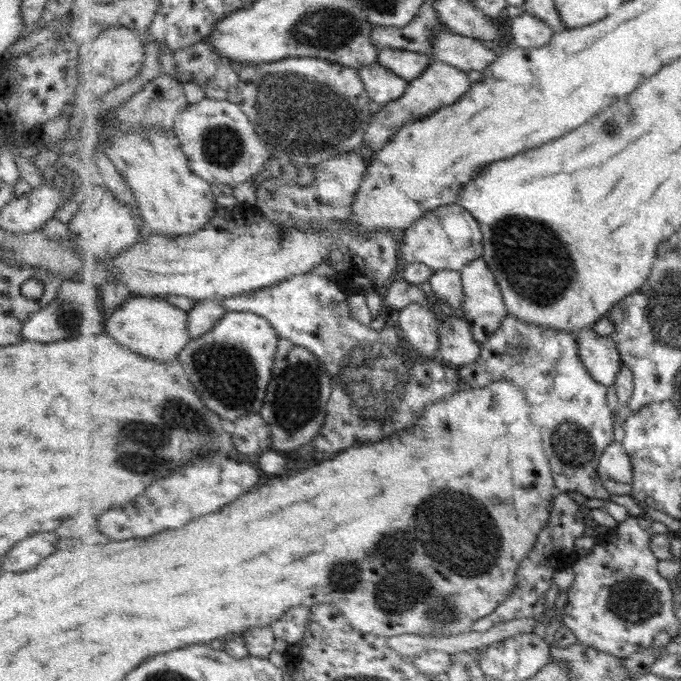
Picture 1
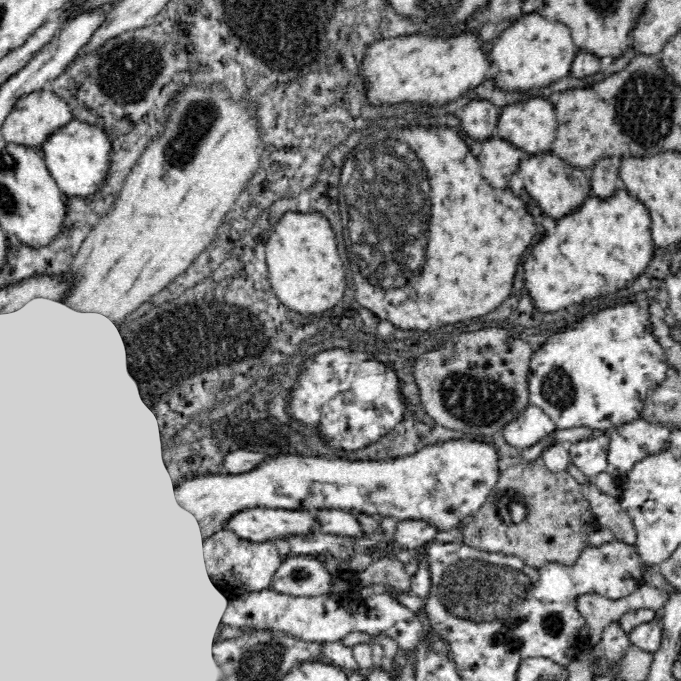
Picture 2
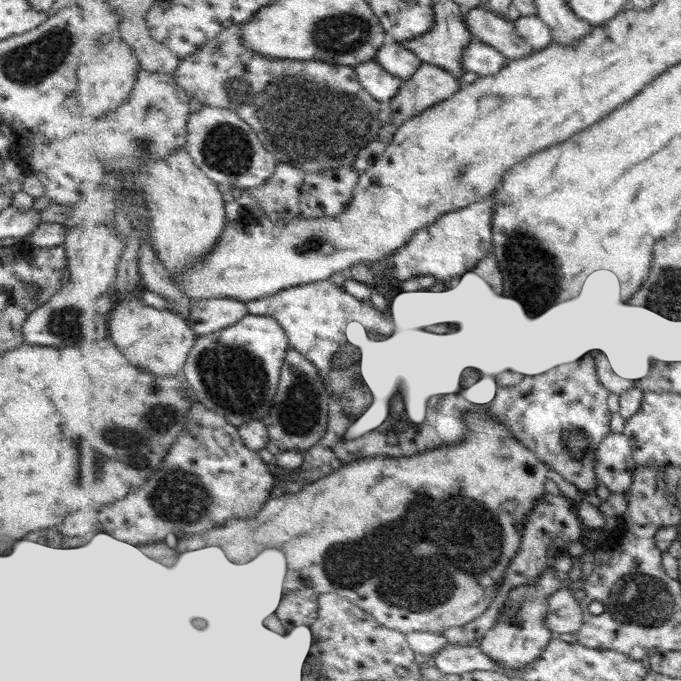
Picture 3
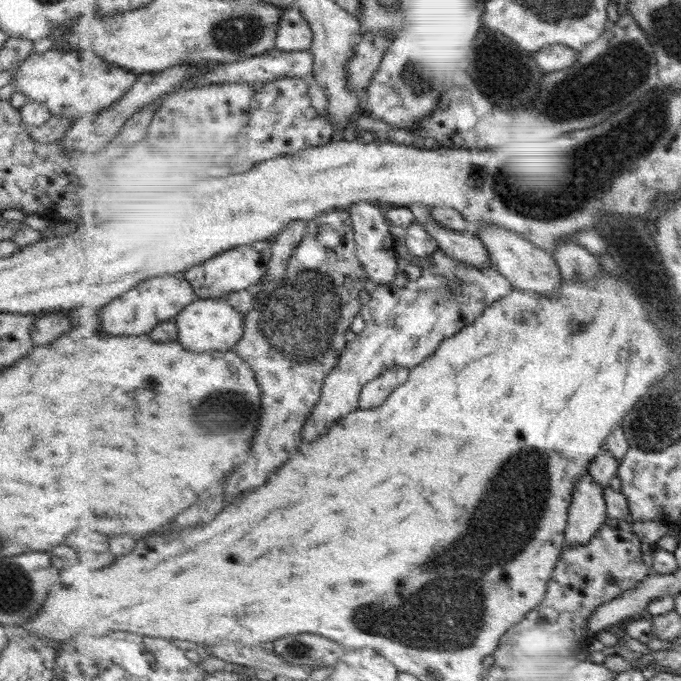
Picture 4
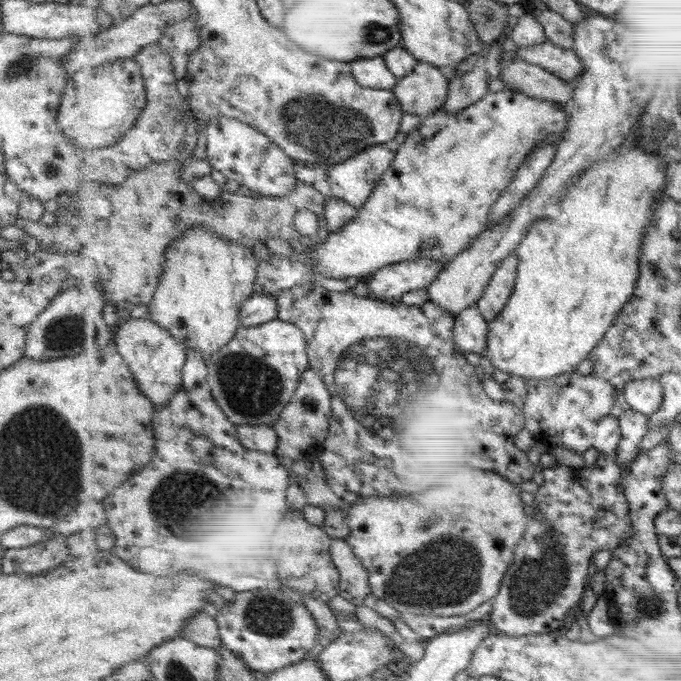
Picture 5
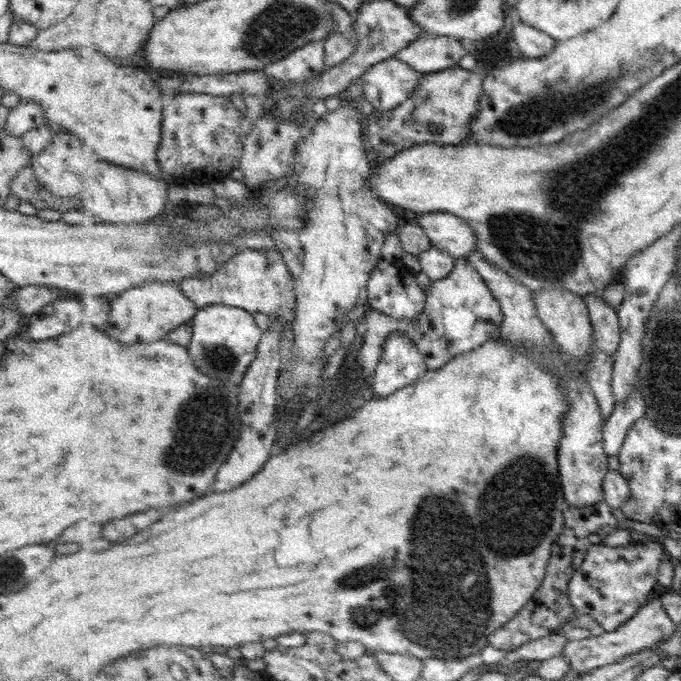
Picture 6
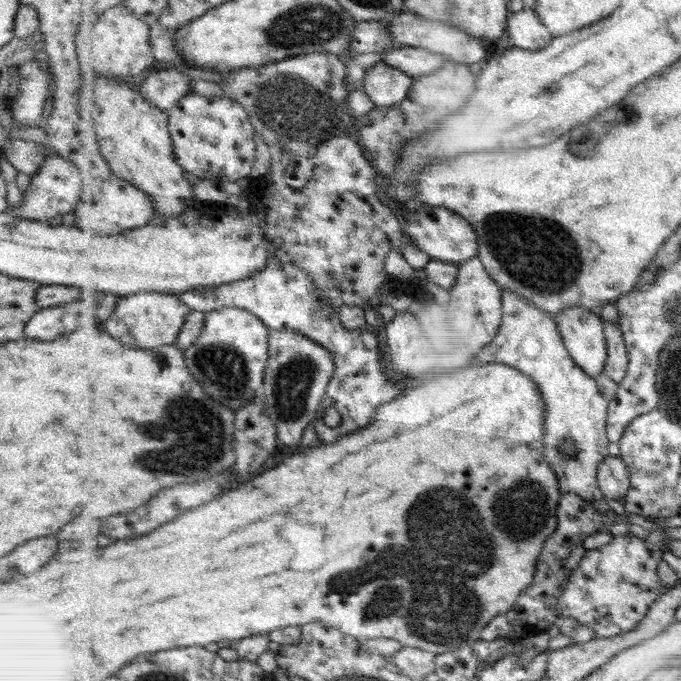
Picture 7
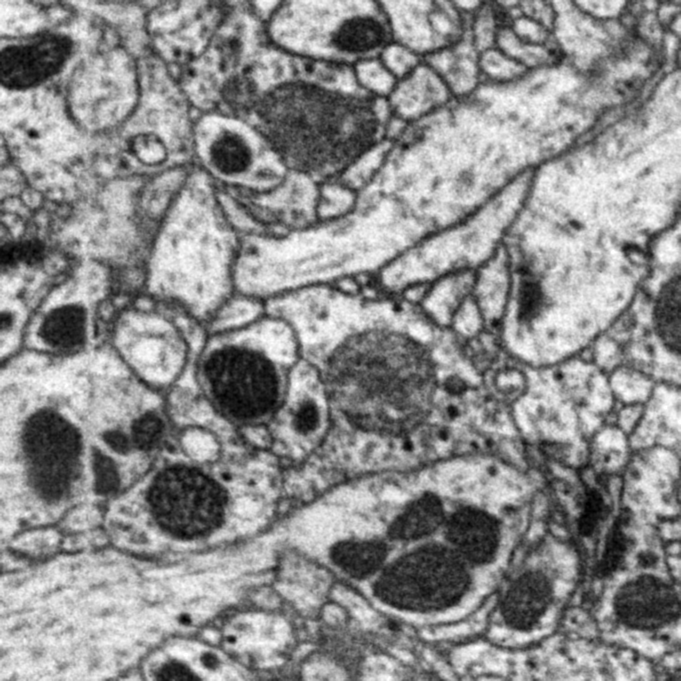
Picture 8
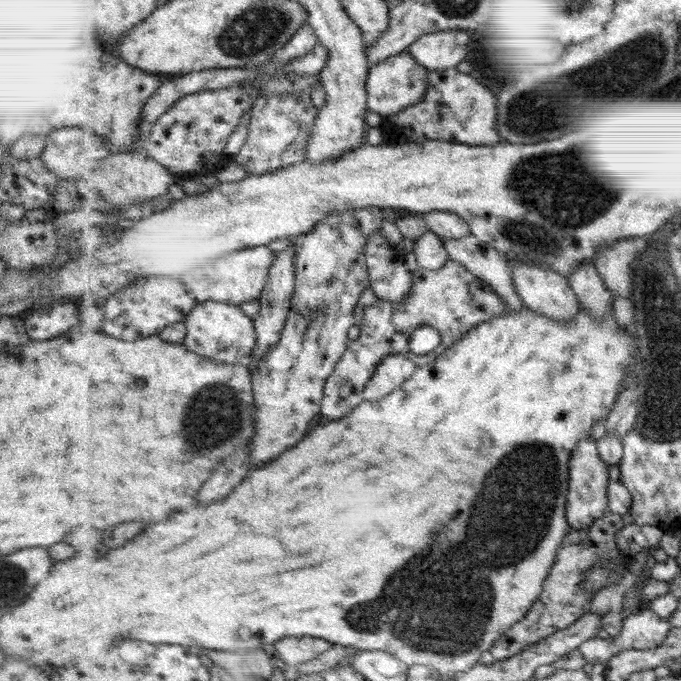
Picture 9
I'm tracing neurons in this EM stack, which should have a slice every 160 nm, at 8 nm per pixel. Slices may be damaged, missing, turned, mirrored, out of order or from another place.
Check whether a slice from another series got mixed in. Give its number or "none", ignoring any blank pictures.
2

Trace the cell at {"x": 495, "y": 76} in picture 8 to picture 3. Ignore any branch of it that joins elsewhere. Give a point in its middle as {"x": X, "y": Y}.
{"x": 480, "y": 58}

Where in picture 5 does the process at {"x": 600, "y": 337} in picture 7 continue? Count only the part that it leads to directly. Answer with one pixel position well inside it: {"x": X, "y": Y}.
{"x": 645, "y": 396}

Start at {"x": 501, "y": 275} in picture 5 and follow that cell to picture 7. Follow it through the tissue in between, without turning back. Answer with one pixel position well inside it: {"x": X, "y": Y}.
{"x": 476, "y": 308}

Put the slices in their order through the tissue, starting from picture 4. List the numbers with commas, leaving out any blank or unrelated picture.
4, 9, 6, 7, 1, 3, 8, 5

